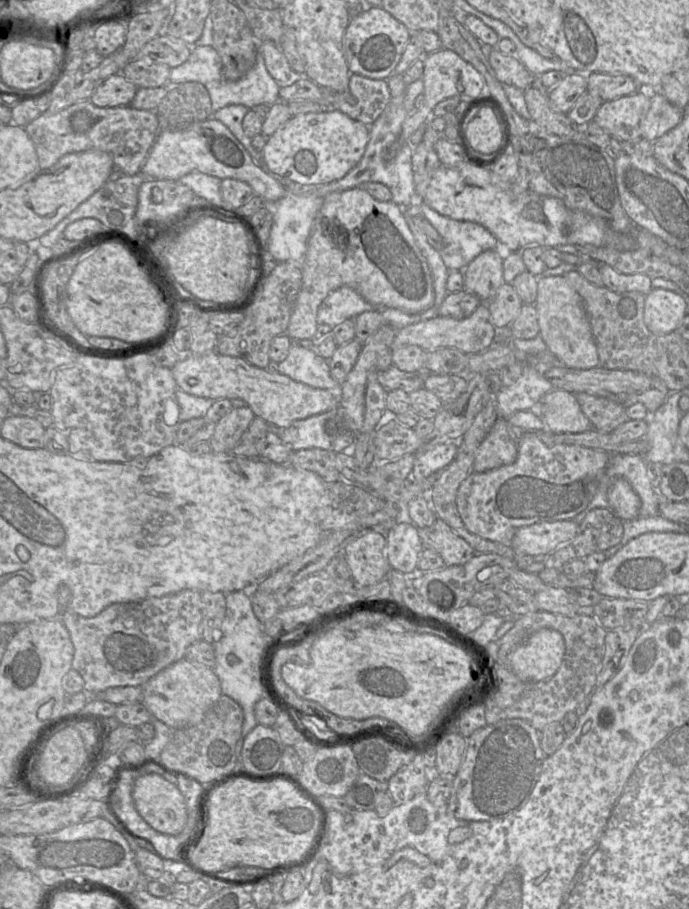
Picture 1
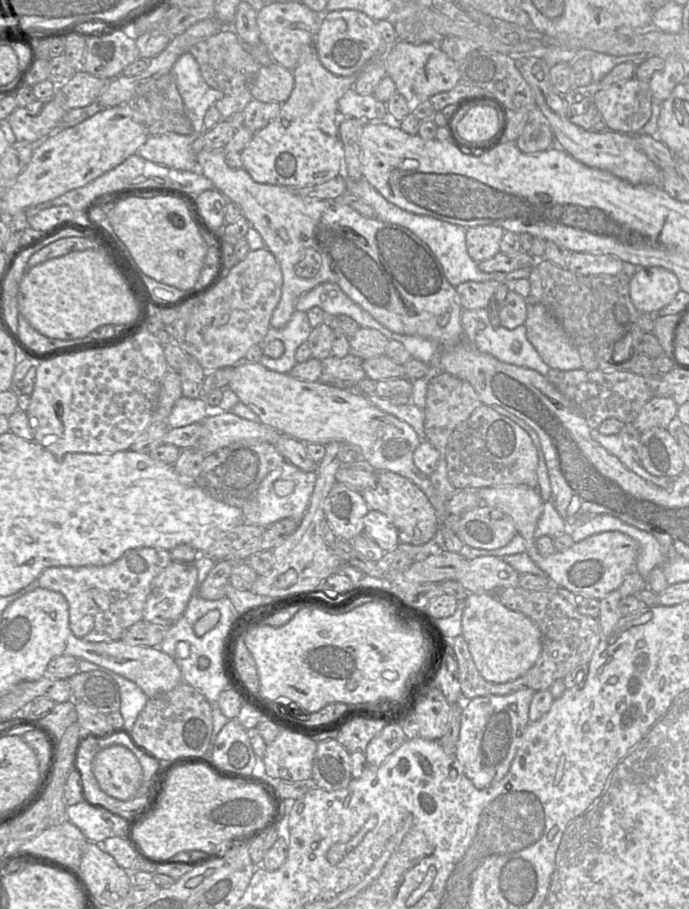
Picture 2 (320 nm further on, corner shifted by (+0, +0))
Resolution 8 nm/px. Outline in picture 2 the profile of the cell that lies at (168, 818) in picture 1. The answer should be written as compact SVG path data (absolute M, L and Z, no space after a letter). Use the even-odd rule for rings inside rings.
M122 745L100 750L93 759L92 771L100 789L121 801L141 794L143 771L136 756Z

